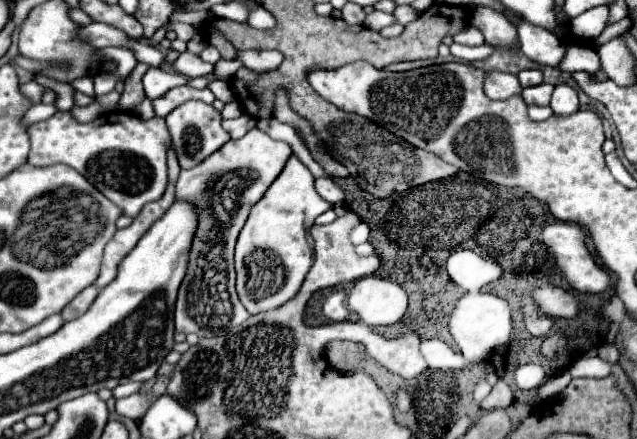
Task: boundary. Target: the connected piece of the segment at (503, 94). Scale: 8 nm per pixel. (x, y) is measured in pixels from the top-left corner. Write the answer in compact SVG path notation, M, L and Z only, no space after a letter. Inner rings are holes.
M488 73L484 79L484 91L490 99L508 99L512 95L520 95L522 87L518 87L518 77L510 73Z

